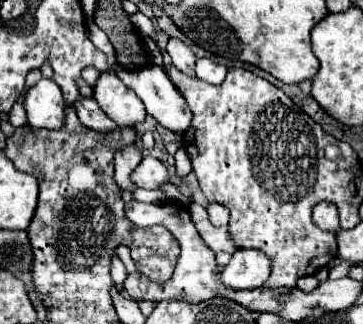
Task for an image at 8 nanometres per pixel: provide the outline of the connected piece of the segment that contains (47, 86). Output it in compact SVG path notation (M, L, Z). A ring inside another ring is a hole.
M39 80L25 96L29 126L59 130L65 124L65 100L53 80Z

